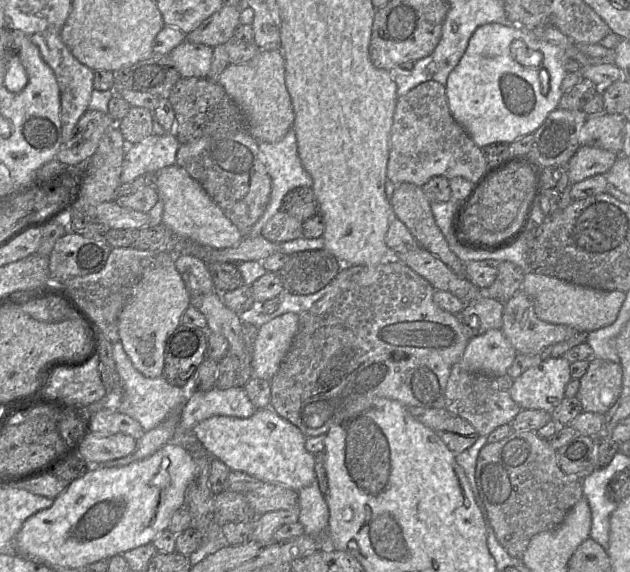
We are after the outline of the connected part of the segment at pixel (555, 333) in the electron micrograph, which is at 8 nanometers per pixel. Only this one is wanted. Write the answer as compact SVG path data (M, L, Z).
M523 291L504 303L502 331L517 353L538 357L544 348L581 332L569 325L539 319L531 299Z

